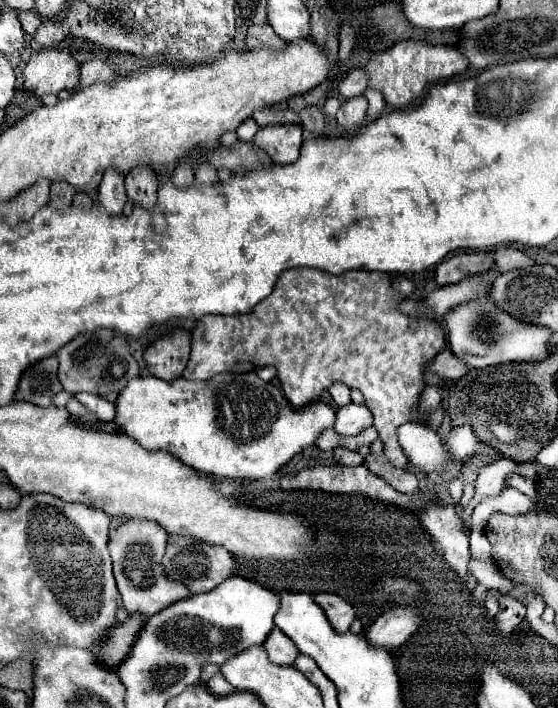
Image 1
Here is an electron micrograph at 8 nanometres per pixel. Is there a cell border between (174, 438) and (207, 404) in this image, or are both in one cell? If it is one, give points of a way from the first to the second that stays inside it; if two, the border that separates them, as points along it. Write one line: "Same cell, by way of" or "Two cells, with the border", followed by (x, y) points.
Same cell, by way of (196, 426)

